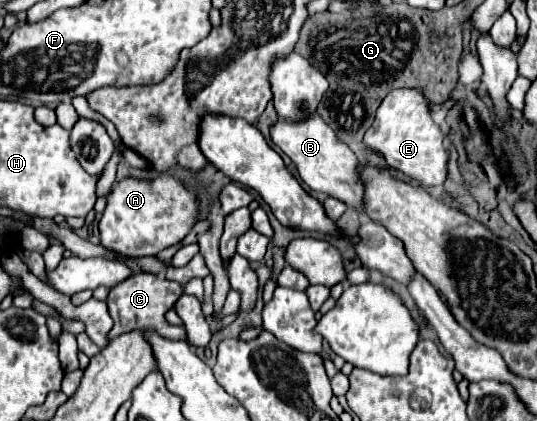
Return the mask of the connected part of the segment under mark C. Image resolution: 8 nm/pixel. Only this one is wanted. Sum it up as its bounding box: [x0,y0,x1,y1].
[107,272,185,340]

